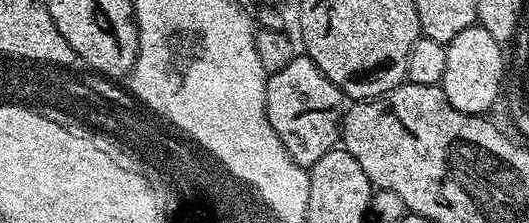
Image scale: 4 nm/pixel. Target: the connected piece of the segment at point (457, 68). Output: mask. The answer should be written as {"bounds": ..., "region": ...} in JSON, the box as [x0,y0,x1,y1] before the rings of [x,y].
{"bounds":[440,25,508,116],"region":[[[472,25],[468,28],[464,28],[464,32],[460,32],[460,36],[453,38],[451,42],[446,46],[446,51],[448,52],[448,60],[444,63],[444,76],[440,83],[444,96],[448,96],[448,104],[452,104],[452,108],[456,108],[456,112],[464,112],[465,114],[476,114],[479,116],[485,115],[492,108],[494,102],[499,101],[500,95],[498,94],[502,90],[502,78],[504,82],[504,75],[508,70],[508,58],[507,55],[502,55],[502,50],[504,50],[503,43],[496,40],[496,36],[492,36],[488,32],[488,28],[484,28],[480,25]]]}

